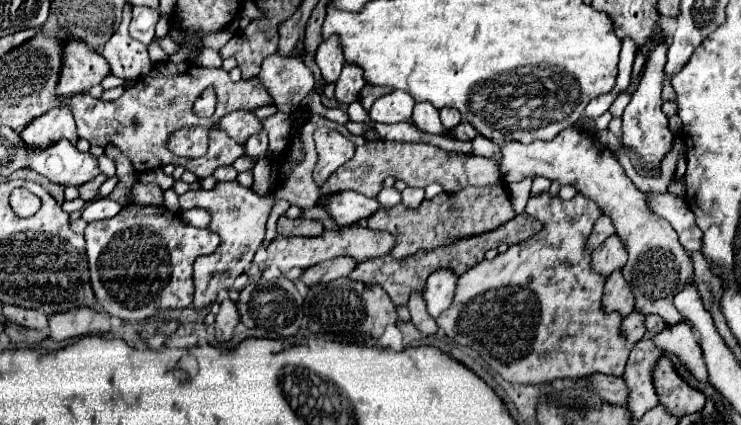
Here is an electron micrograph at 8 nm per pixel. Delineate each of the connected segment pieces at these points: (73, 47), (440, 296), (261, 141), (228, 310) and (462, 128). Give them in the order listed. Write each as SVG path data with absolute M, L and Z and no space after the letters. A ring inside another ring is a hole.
M64 38L64 60L60 68L60 80L56 84L56 94L68 96L84 92L100 84L108 72L110 70L104 56L88 48L88 44Z
M438 270L438 272L430 274L422 298L426 302L426 310L432 318L438 318L452 304L456 280L458 280L458 276L452 274L450 270Z
M262 130L258 132L256 136L252 136L248 142L246 142L246 156L250 156L252 160L256 158L262 158L268 150L268 132Z
M226 298L222 304L220 304L220 312L216 316L216 340L222 344L222 342L230 342L232 336L234 336L234 328L238 326L240 322L240 316L238 316L238 310L236 310L236 304Z
M461 121L453 131L450 130L450 136L458 140L471 141L478 135L476 129L468 122Z

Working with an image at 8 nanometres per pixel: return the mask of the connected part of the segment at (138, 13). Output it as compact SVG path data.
M136 6L130 22L130 36L142 44L150 44L154 40L154 26L158 22L158 12L152 8Z

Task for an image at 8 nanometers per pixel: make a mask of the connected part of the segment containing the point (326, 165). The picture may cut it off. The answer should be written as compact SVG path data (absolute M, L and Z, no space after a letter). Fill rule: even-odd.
M326 127L318 128L313 135L316 144L322 144L322 148L318 148L318 166L316 166L316 176L314 182L318 186L322 186L330 172L340 168L342 164L346 164L352 156L354 156L354 144L350 140L346 140L342 134L336 134L334 130ZM338 160L338 164L336 164Z

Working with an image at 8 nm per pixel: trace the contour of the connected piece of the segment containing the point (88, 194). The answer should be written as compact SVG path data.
M100 174L100 176L96 176L92 182L88 182L88 184L84 184L84 186L80 186L78 190L80 190L80 198L84 200L84 202L90 202L90 200L94 200L96 196L98 196L98 192L100 192L100 186L106 182L106 176L104 174Z

